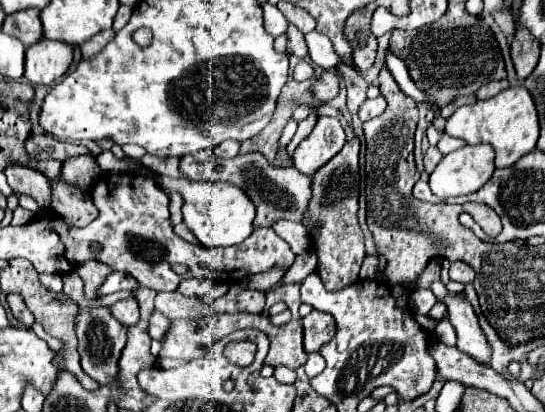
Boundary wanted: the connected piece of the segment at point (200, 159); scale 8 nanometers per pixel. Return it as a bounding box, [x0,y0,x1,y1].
[179,149,311,227]

